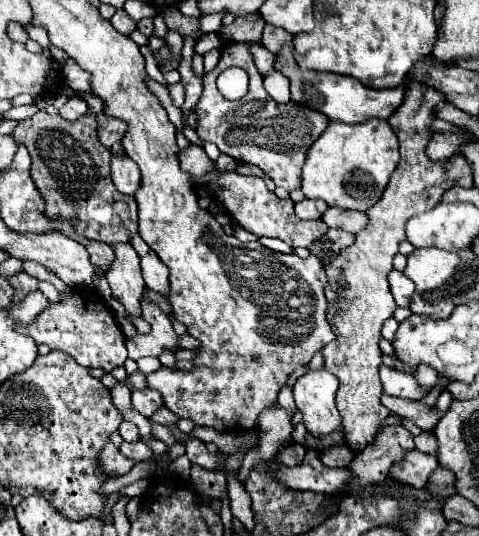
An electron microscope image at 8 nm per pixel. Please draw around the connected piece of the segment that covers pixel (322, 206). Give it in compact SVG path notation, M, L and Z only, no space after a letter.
M303 199L301 203L295 205L295 213L299 219L321 219L321 215L327 211L327 203L325 201L317 201L317 199Z

